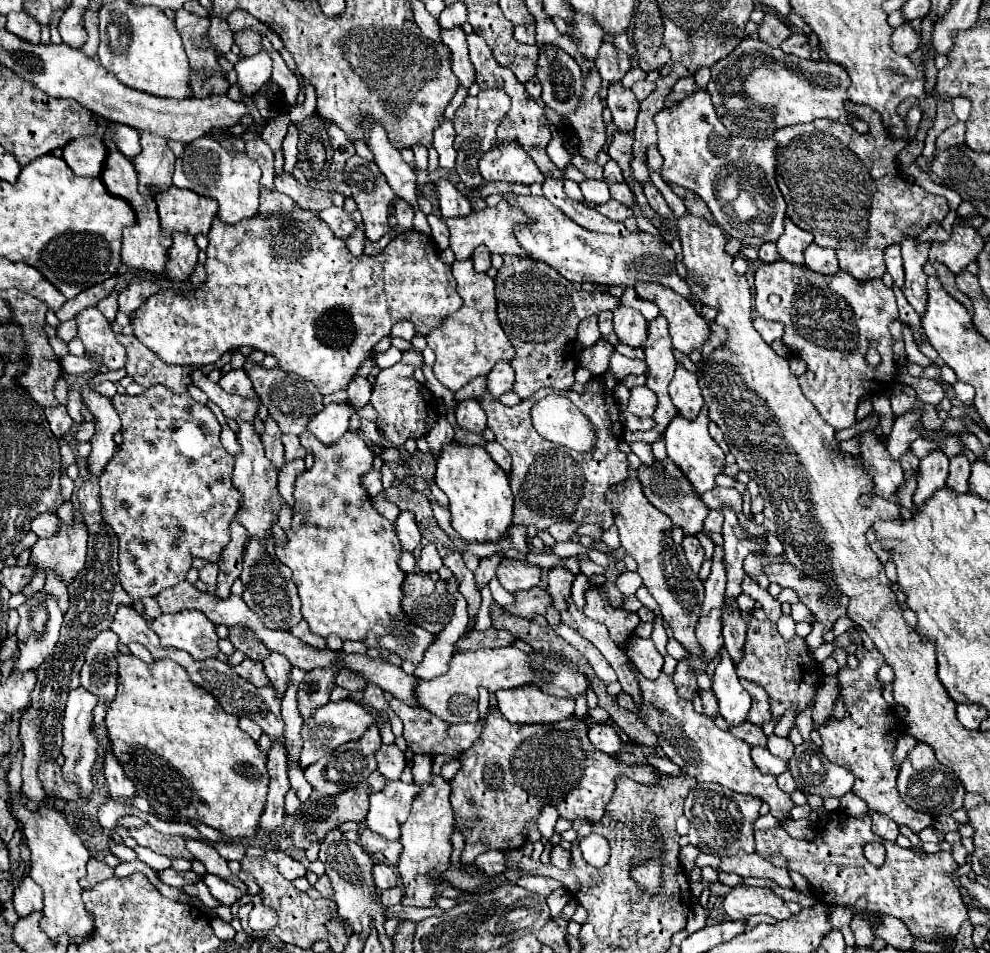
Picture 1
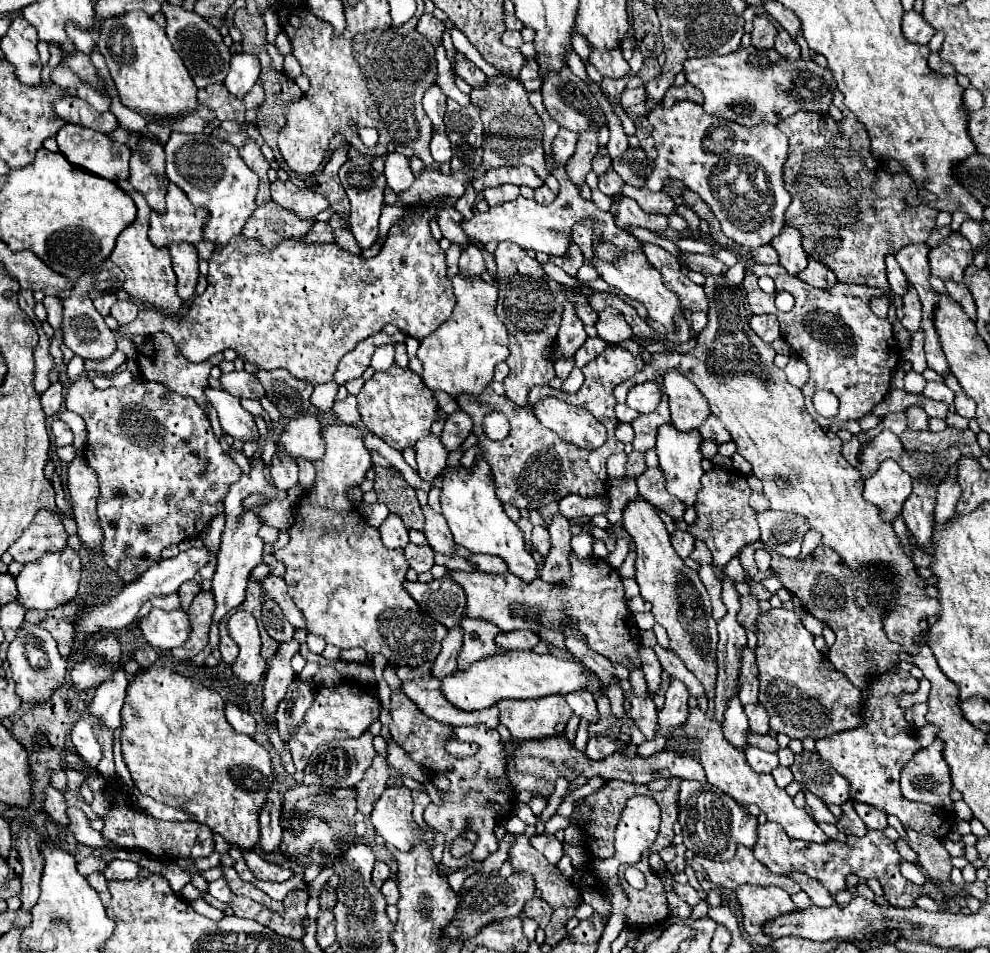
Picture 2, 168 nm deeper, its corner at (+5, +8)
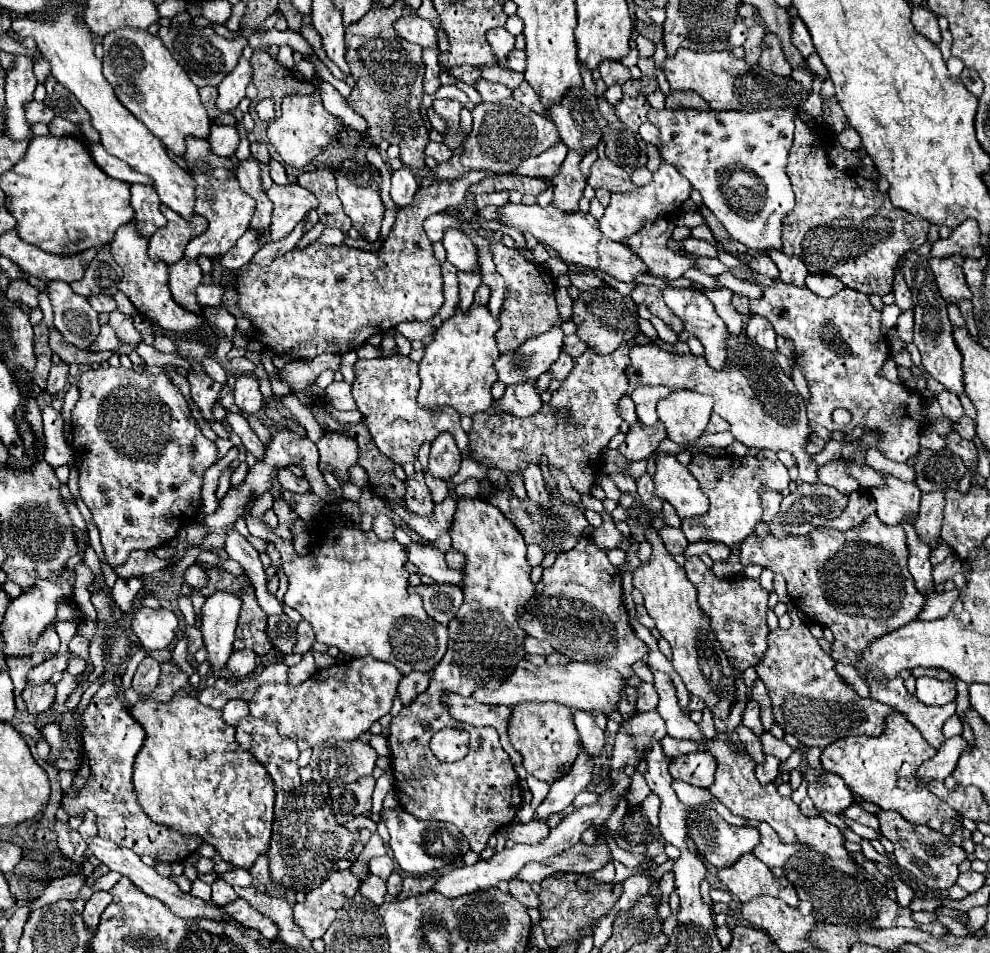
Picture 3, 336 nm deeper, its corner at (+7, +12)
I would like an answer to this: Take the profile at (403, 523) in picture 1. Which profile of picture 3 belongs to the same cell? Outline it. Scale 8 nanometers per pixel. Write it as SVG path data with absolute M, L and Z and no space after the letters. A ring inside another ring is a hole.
M379 515L379 517L373 519L373 531L375 531L375 535L379 539L391 539L395 529L397 529L395 523L389 517L385 517L385 515Z

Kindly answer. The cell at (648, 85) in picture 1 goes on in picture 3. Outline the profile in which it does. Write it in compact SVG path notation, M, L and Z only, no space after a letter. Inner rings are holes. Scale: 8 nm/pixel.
M637 95L637 97L623 97L617 105L615 105L615 115L631 129L631 131L639 131L639 125L643 121L647 121L647 111L649 111L649 103L645 99L645 95Z

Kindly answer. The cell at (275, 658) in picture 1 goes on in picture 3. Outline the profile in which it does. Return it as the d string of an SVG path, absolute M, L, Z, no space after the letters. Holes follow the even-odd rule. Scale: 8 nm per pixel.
M301 621L299 627L297 627L297 643L293 647L293 653L307 653L311 649L311 645L315 643L315 637L313 637L313 629L307 621Z

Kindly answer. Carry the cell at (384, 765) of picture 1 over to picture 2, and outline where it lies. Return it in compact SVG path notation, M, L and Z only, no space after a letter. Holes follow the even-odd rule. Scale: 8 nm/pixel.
M381 757L373 759L373 765L367 769L367 773L363 775L363 779L359 781L359 785L355 785L355 801L357 801L357 811L363 815L369 815L373 809L373 801L377 801L379 793L383 793L383 789L387 787L387 763Z

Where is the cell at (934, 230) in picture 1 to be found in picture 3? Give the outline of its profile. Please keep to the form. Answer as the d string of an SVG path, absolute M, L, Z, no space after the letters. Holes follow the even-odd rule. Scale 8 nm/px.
M907 251L905 259L899 261L899 271L905 277L905 283L909 285L911 293L913 293L913 303L915 303L915 335L913 335L913 343L917 345L917 349L921 351L921 359L923 359L923 367L925 371L937 379L939 383L945 385L947 391L959 395L963 393L963 371L961 371L961 353L953 341L953 325L947 319L947 307L945 307L945 299L941 297L933 273L929 269L927 257L919 255L917 251Z

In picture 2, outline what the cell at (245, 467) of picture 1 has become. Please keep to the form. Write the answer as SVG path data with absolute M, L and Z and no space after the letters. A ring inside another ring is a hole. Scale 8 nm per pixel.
M251 459L251 473L241 475L241 479L229 487L229 493L225 497L227 525L225 525L225 531L221 537L221 547L217 553L217 571L215 571L215 577L211 579L211 593L215 599L213 623L221 623L227 613L237 609L245 601L249 573L263 561L263 541L257 537L257 531L261 527L257 513L263 505L259 505L253 511L243 511L243 505L241 505L241 501L251 493L263 493L269 501L273 501L277 497L277 489L267 483L267 479L263 475L263 461L259 461L259 459Z

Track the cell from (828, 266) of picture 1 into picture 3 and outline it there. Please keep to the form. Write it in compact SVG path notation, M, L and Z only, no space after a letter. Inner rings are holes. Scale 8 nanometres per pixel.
M809 275L807 281L805 281L805 285L807 285L813 293L817 293L817 295L821 295L821 297L831 297L831 295L839 293L839 291L845 287L845 285L843 285L837 277L833 277L833 275Z

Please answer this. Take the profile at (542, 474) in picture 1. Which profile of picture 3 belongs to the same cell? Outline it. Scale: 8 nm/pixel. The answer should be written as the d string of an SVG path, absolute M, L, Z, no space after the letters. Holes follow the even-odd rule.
M623 343L615 353L599 355L593 349L587 349L583 355L575 357L575 367L563 381L563 387L557 389L549 403L531 415L515 417L511 413L503 415L503 429L491 433L485 429L485 421L491 411L497 413L497 401L491 403L489 411L473 415L473 427L467 433L469 437L469 457L485 467L485 471L499 469L505 475L519 473L523 475L529 463L539 465L541 457L547 457L549 467L559 467L571 481L571 487L579 493L589 493L597 483L601 471L601 455L607 449L613 435L619 433L623 419L617 415L617 401L627 393L627 367L629 367L629 345ZM555 405L569 405L573 411L573 421L563 423L555 417Z

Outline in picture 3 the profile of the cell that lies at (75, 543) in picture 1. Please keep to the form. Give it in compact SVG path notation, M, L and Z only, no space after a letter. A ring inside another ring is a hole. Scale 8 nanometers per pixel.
M63 569L57 581L47 581L47 579L39 579L31 589L21 591L19 597L11 599L5 611L5 619L3 619L3 637L5 637L5 647L3 653L5 657L9 655L31 655L31 645L29 641L35 641L39 637L39 633L51 625L55 621L55 609L57 605L73 595L73 587L75 585L75 571L73 569Z

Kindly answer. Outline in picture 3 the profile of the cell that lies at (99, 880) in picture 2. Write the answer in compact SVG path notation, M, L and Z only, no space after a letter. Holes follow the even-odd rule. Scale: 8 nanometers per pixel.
M95 891L95 893L91 895L91 899L85 903L85 909L83 909L83 913L85 913L85 923L89 923L91 927L97 927L99 917L101 917L101 913L107 909L109 903L111 903L109 891Z

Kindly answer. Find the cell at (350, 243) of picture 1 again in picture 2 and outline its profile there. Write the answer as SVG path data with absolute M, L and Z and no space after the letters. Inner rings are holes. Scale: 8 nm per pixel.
M315 221L315 227L311 227L305 237L303 237L305 243L333 243L333 229L329 227L329 223L319 223Z

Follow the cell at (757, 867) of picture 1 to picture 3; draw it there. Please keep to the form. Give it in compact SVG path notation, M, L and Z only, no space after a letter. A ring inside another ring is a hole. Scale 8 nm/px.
M753 853L741 855L735 865L717 869L719 881L729 889L729 893L739 899L741 903L749 901L755 895L775 895L785 903L797 907L799 897L791 881L785 877L775 877L769 867L765 867Z

